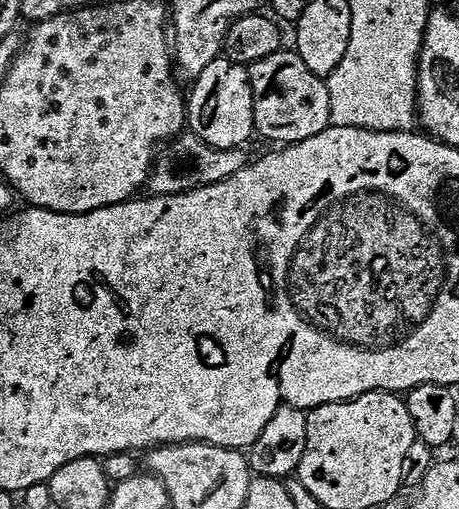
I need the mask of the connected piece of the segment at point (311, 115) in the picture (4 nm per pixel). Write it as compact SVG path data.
M282 49L249 67L253 94L253 125L258 136L276 145L302 143L331 125L329 84L322 76L311 73L297 56L296 50Z

